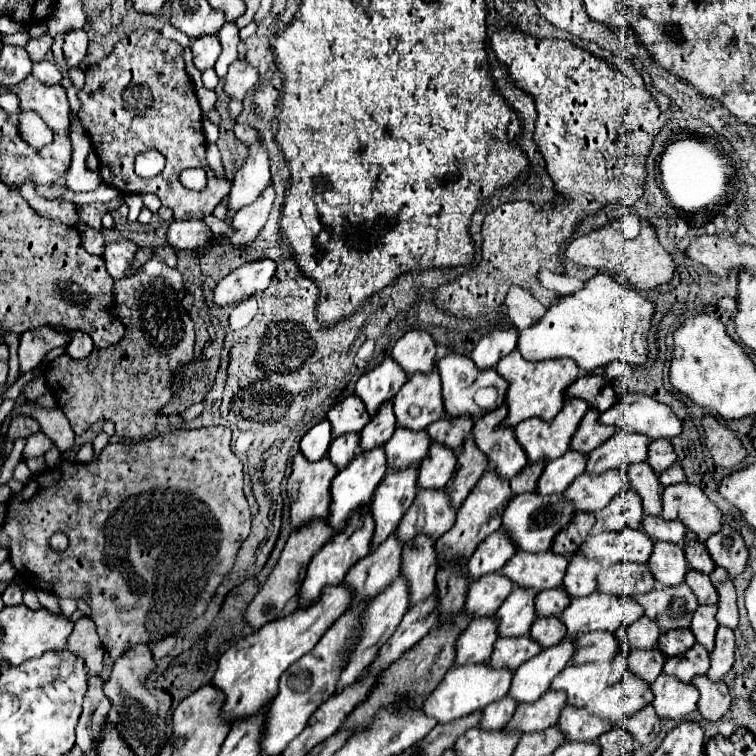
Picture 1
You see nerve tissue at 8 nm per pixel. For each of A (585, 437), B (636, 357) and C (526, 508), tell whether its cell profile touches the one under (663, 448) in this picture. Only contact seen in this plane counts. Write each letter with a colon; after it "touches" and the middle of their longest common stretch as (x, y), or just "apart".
A: apart
B: apart
C: apart

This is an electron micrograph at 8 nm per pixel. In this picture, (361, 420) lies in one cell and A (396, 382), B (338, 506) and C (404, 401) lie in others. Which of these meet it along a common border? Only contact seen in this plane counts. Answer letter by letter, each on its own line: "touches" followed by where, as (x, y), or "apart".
A: touches (363, 404)
B: apart
C: apart

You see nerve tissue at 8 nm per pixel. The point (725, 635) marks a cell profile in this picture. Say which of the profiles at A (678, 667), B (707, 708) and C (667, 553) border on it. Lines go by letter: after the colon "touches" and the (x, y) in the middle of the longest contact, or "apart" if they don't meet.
A: touches (709, 664)
B: touches (711, 680)
C: apart

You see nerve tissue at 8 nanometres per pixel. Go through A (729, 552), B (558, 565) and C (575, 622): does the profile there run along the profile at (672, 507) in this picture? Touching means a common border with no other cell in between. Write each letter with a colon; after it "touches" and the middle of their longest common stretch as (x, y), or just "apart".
A: touches (713, 534)
B: apart
C: apart

